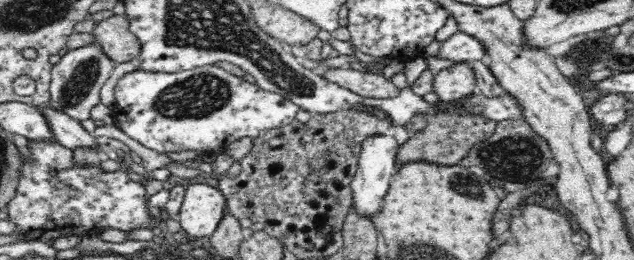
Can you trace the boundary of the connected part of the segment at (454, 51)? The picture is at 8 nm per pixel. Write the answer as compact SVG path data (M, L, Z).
M457 31L448 39L440 43L440 49L436 58L448 58L458 62L480 61L486 54L483 42L475 36Z

